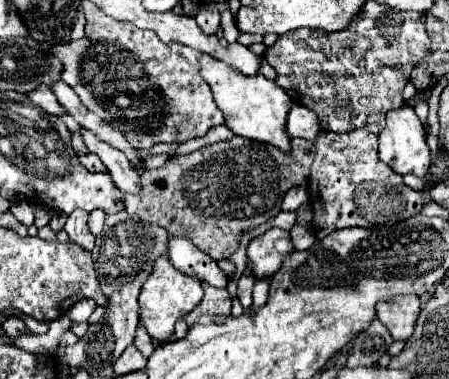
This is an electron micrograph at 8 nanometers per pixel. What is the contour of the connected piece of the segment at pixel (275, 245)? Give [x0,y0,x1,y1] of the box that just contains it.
[247,227,293,279]

